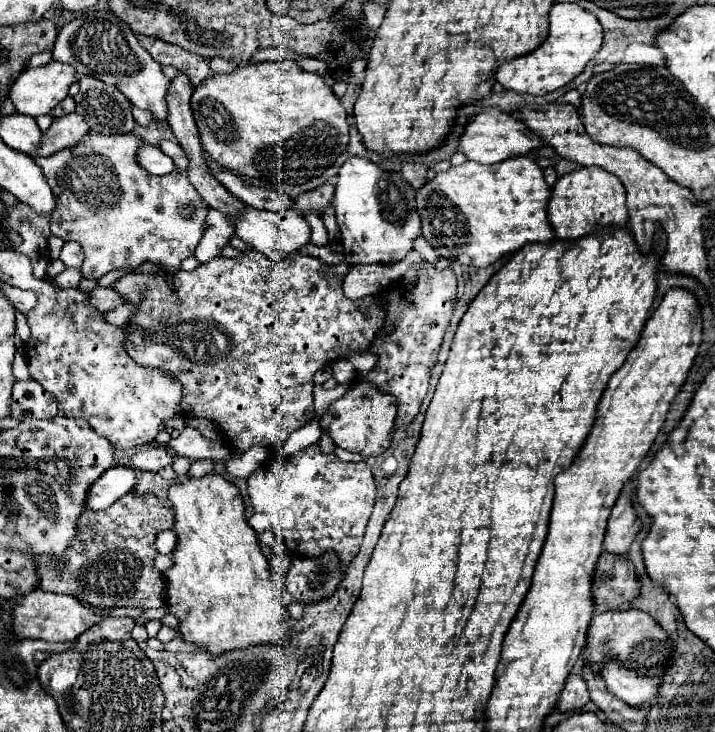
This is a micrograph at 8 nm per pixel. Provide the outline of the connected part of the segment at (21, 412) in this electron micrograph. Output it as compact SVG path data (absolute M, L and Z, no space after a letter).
M33 378L15 382L11 416L17 420L53 418L57 414L57 400Z

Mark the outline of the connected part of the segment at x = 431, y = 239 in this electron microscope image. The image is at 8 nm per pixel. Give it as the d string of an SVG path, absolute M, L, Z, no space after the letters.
M527 156L491 166L467 160L429 180L417 192L417 208L423 236L439 256L459 260L463 266L487 268L525 244L547 244L557 238L547 218L549 196L543 170Z

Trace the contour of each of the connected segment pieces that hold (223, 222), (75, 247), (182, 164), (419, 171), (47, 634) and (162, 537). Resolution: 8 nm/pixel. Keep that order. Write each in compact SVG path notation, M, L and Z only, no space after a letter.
M209 208L207 228L195 250L195 258L199 262L209 262L209 260L221 256L221 250L229 244L233 234L235 234L235 230L231 230L231 222L227 222L227 218L223 214L219 214L219 210Z
M65 242L59 258L61 258L61 262L67 268L81 268L81 264L83 264L83 250L81 250L81 246L77 242Z
M163 140L163 142L159 144L159 148L161 148L165 154L169 154L169 156L173 158L173 162L175 162L175 166L177 166L177 170L179 170L179 172L187 172L189 158L187 158L185 150L183 150L179 144L169 142L169 140Z
M403 162L401 166L401 176L405 178L407 184L411 184L415 190L419 190L427 182L427 168L411 162Z
M33 590L27 596L19 598L19 602L13 608L13 630L17 638L25 640L45 640L45 642L73 642L83 634L87 628L95 626L95 622L101 622L105 616L129 616L137 618L141 610L135 608L115 608L109 612L97 612L83 604L79 604L73 596L61 596L61 594L49 594L43 590Z
M165 530L165 532L159 532L157 534L157 540L155 540L155 546L161 554L171 554L177 546L177 534L173 530Z

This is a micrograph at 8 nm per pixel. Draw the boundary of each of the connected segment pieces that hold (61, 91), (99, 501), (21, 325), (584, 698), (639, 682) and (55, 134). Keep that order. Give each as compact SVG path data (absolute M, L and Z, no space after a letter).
M51 60L49 64L45 66L37 66L37 68L25 68L19 78L15 80L15 84L11 86L11 92L9 92L9 98L15 106L15 110L19 114L25 114L25 116L43 116L43 114L49 114L69 92L69 86L75 82L75 68L71 64L59 64L55 60Z
M111 466L111 470L103 472L91 490L87 492L87 510L97 512L109 508L115 500L125 496L127 492L135 490L135 472L123 466Z
M17 312L15 314L15 320L17 320L17 332L15 332L15 340L19 342L19 344L25 344L27 342L27 338L29 338L29 326L27 326L27 320L25 320L25 314L21 314L21 312Z
M571 674L567 678L567 684L561 692L561 702L559 702L559 710L561 712L575 712L579 708L583 708L589 702L589 690L587 684L581 676Z
M613 660L605 662L601 678L605 680L607 690L629 706L651 706L657 704L657 698L661 696L661 678L639 678L633 670L627 670L623 664Z
M67 114L61 118L53 118L53 124L49 130L43 132L43 142L39 148L39 156L51 156L59 150L75 146L85 134L89 132L89 126L79 114Z

